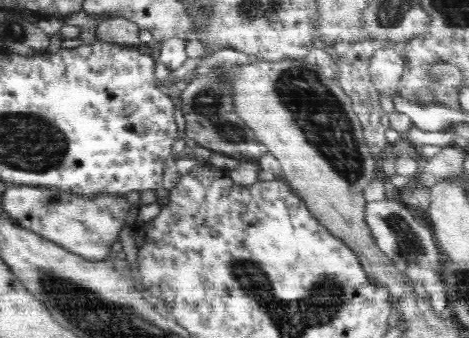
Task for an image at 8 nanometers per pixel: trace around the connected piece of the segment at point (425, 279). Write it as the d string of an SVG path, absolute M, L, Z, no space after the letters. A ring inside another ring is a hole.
M410 264L406 268L405 273L412 282L420 283L424 286L426 292L428 292L432 309L436 314L442 314L447 307L445 297L445 286L443 285L443 279L441 273L436 269L424 268L420 265Z

